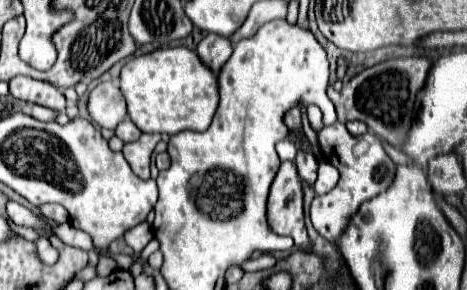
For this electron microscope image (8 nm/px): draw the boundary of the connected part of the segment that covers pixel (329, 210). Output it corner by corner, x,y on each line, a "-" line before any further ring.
336,122
336,124
332,124
332,126
326,126
324,130
320,130
318,140
320,140
320,146
322,146
322,150
324,150
326,160
340,170
340,182
338,182
336,188
330,190
326,196
316,196
316,198
314,198
314,202
312,202
312,206
310,206
310,218
312,218
314,228
316,228
324,238
328,238
330,244
334,244
334,246
338,248
336,240
344,234
344,228
348,228
348,218
352,218
352,216
356,214
356,208
360,208
360,204
364,204
364,200
372,200
372,196
388,190
388,186
390,186
392,180
394,180
396,164
394,164
394,162
390,160
390,156
386,154
384,146
382,146
382,140
380,140
378,136
374,136
372,132
366,132
366,134
362,134
362,136
356,136
356,138
354,138
354,136
350,136
350,132
346,130
346,126
340,124
340,122

